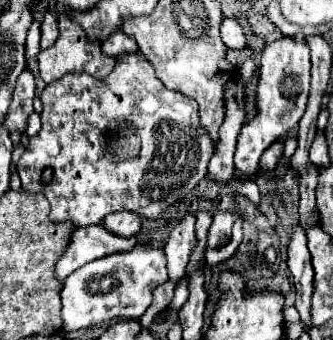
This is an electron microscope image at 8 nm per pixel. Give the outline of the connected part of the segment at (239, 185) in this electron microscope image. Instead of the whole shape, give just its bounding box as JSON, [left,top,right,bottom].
[229,180,259,204]

